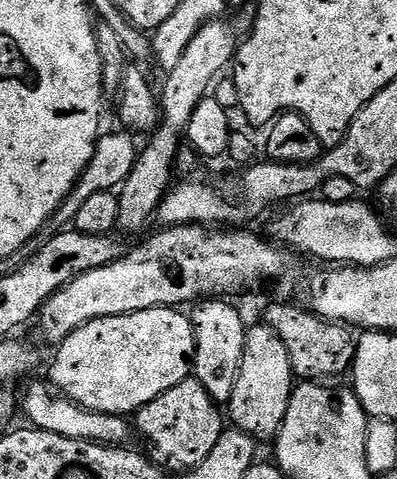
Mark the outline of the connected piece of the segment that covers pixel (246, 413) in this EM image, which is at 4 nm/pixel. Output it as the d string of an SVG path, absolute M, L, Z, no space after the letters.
M263 325L249 326L247 333L238 382L234 384L234 393L226 405L226 415L235 430L244 431L257 441L272 441L280 433L292 396L294 376L290 353L286 353L286 345L274 329Z

